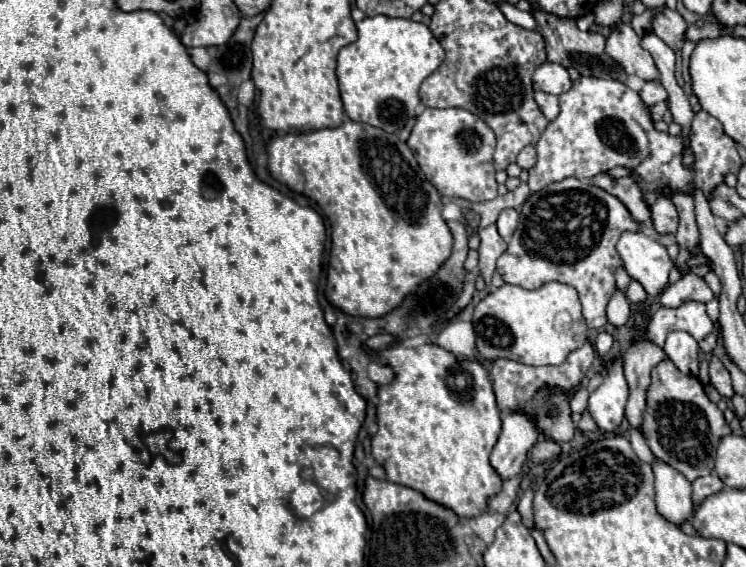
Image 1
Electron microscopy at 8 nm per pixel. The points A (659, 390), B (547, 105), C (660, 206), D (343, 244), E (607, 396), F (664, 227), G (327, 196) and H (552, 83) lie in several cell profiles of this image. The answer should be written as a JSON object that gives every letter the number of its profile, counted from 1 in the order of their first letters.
{"A":1,"B":2,"C":3,"D":4,"E":5,"F":3,"G":4,"H":6}

